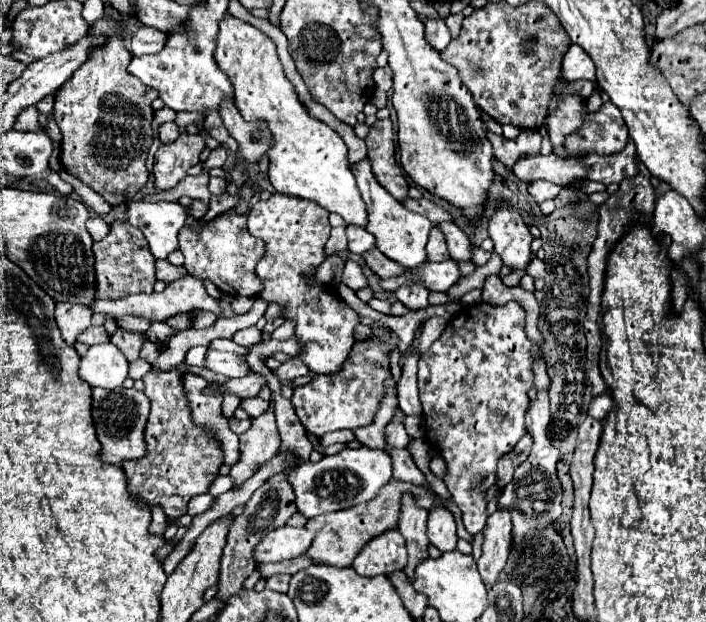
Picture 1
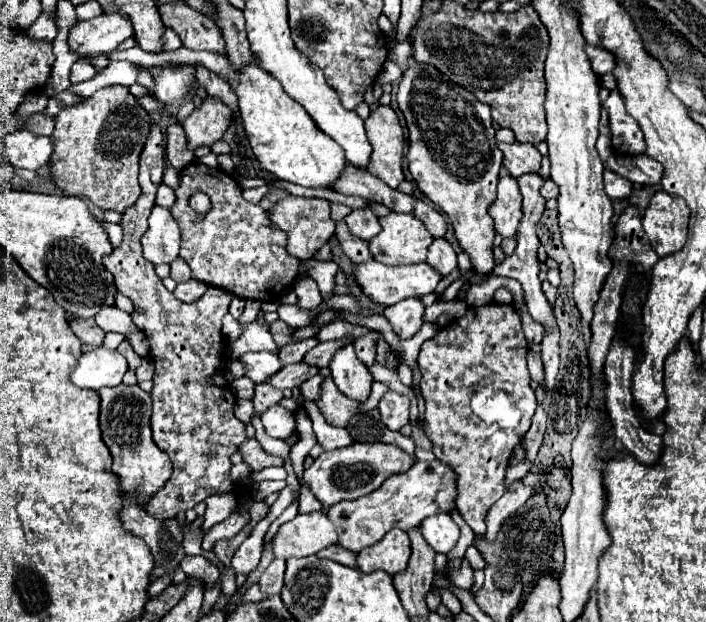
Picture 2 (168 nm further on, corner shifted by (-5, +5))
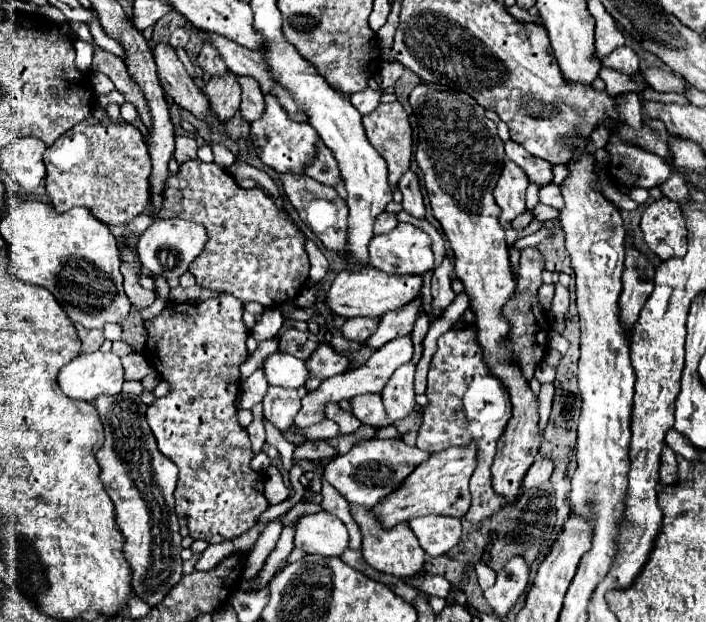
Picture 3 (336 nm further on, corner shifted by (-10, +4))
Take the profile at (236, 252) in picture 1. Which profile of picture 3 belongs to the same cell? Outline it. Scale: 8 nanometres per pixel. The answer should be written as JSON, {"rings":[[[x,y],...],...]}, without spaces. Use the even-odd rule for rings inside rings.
{"rings":[[[187,161],[181,165],[177,175],[167,179],[163,191],[163,207],[159,211],[161,217],[179,217],[187,221],[201,223],[207,231],[209,241],[205,243],[201,255],[189,265],[189,271],[195,275],[197,285],[211,291],[227,291],[235,295],[239,301],[249,303],[257,301],[265,307],[279,307],[283,303],[293,301],[309,277],[309,259],[303,249],[305,237],[299,233],[295,223],[291,223],[283,211],[279,211],[273,199],[259,187],[243,189],[231,177],[231,173],[217,163],[203,161]]]}

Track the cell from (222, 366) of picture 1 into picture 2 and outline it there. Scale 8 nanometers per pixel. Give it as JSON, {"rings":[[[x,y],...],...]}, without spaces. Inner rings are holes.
{"rings":[[[248,352],[240,360],[248,360],[248,366],[244,366],[246,376],[254,380],[254,384],[268,382],[278,370],[282,370],[282,362],[272,352]]]}

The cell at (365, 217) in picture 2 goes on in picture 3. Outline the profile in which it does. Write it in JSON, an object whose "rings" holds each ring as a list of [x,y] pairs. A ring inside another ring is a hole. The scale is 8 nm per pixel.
{"rings":[[[381,213],[381,215],[375,219],[373,231],[375,231],[375,235],[381,235],[381,233],[391,231],[395,225],[397,225],[397,219],[395,219],[393,213]]]}

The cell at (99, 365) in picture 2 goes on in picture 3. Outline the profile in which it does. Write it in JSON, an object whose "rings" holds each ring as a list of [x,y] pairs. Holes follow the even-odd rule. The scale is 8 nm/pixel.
{"rings":[[[87,353],[65,365],[57,377],[59,387],[71,399],[95,401],[99,395],[121,393],[123,365],[115,353]]]}

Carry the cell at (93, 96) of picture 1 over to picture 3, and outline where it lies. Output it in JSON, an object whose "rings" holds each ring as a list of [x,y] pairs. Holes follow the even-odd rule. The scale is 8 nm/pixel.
{"rings":[[[89,115],[85,121],[81,121],[65,135],[61,135],[45,151],[45,165],[47,165],[45,177],[47,195],[51,197],[51,205],[55,205],[55,209],[59,209],[61,213],[73,207],[91,207],[95,217],[99,217],[103,223],[125,225],[133,221],[137,215],[141,215],[149,203],[147,177],[151,173],[151,159],[147,153],[147,145],[143,141],[143,133],[127,121],[115,123],[113,119],[109,119],[109,123],[103,125],[93,115]]]}

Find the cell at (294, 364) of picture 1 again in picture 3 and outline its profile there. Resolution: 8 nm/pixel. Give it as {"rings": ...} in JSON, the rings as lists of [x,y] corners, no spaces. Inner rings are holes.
{"rings":[[[355,317],[355,319],[345,321],[345,325],[341,327],[341,333],[349,341],[363,343],[377,329],[377,325],[379,325],[379,319],[375,317]]]}

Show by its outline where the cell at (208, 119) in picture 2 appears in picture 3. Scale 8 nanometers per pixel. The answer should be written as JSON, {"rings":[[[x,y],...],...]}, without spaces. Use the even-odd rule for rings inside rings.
{"rings":[[[231,73],[231,77],[215,77],[215,79],[211,79],[205,85],[203,93],[207,95],[209,109],[217,117],[219,123],[225,125],[239,111],[241,89],[239,89],[237,77],[233,73]]]}

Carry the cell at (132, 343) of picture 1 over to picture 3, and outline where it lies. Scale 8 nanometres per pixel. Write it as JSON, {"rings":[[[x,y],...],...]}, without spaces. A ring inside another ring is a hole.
{"rings":[[[131,353],[121,357],[123,369],[125,369],[125,379],[137,379],[141,381],[145,375],[149,375],[153,371],[151,363],[141,355],[141,353]]]}

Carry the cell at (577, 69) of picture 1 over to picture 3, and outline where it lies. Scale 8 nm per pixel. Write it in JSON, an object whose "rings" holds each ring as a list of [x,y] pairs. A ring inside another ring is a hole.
{"rings":[[[627,45],[623,47],[617,47],[613,53],[605,55],[601,59],[603,67],[609,67],[609,69],[615,69],[619,73],[625,73],[625,75],[633,75],[637,69],[639,69],[639,59],[635,55],[635,51]]]}

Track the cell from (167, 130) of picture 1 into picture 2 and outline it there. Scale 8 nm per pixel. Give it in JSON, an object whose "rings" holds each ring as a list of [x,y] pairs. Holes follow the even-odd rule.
{"rings":[[[172,124],[166,130],[166,156],[168,162],[176,168],[176,170],[184,170],[194,156],[186,156],[188,154],[188,138],[186,132],[182,128],[182,124]]]}

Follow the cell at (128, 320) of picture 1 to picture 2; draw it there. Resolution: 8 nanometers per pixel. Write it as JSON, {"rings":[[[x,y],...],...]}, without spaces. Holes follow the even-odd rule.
{"rings":[[[102,308],[96,314],[96,324],[107,332],[116,332],[123,335],[139,331],[135,324],[132,322],[130,314],[118,310],[118,308]]]}

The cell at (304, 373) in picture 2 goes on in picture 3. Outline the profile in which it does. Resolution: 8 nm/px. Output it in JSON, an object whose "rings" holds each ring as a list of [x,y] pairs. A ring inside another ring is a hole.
{"rings":[[[319,343],[319,347],[315,349],[315,353],[305,361],[309,377],[317,377],[321,381],[325,381],[327,377],[333,377],[337,373],[343,373],[349,365],[345,355],[339,355],[329,343]]]}

